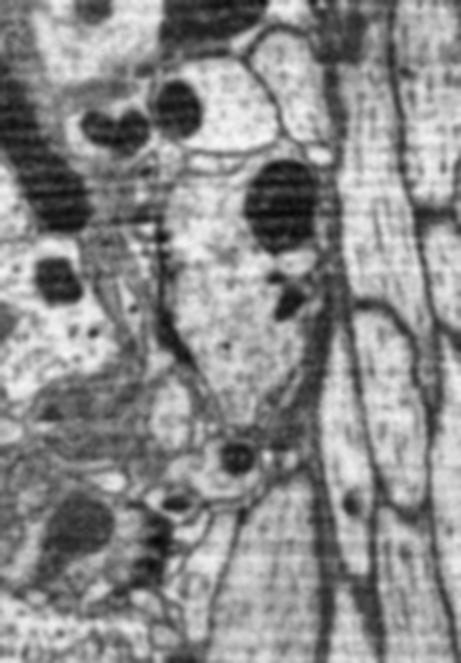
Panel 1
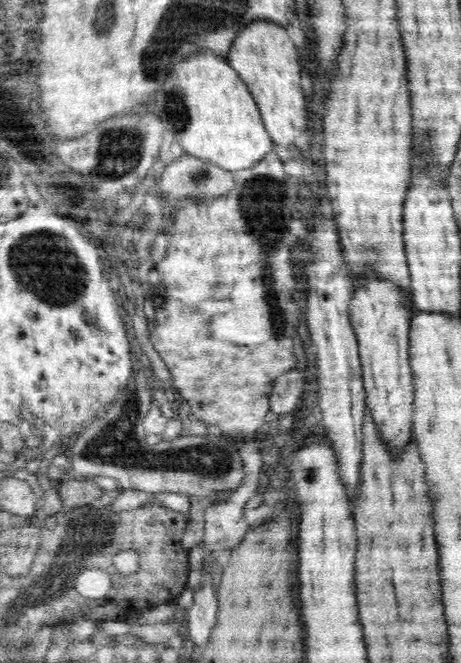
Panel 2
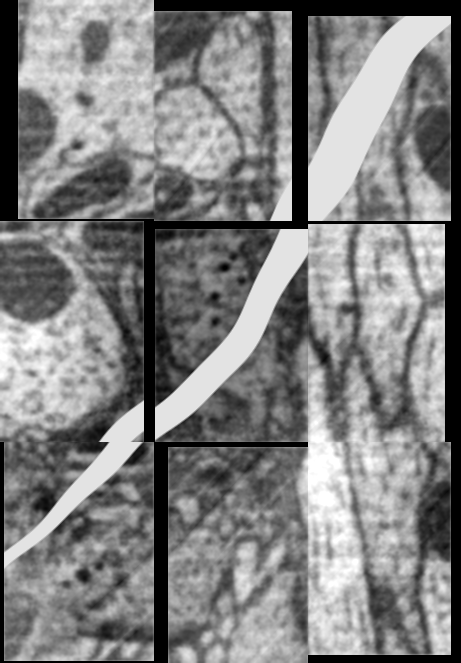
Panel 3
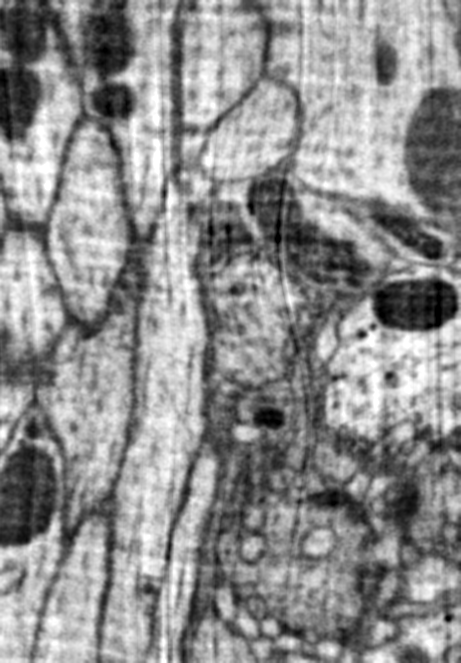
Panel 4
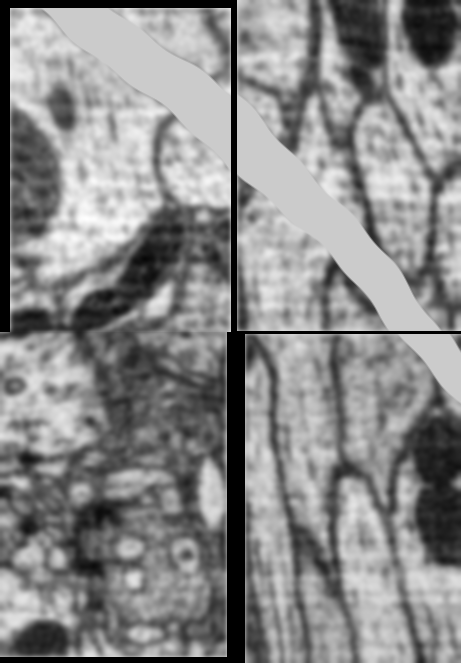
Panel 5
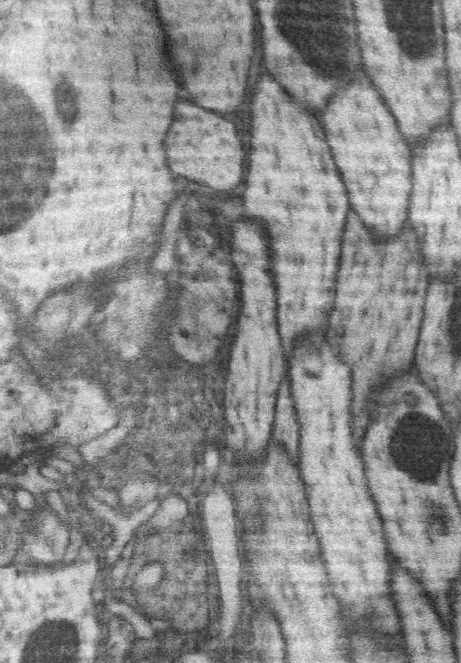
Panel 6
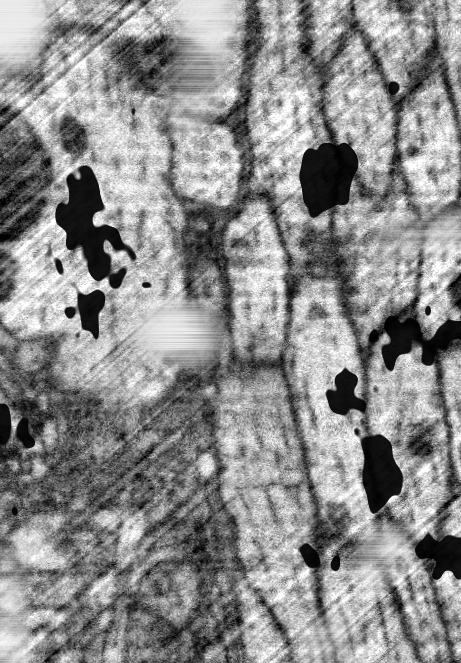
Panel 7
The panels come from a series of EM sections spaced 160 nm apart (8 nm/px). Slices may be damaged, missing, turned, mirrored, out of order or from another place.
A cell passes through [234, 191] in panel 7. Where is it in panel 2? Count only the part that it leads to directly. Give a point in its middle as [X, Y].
[209, 107]

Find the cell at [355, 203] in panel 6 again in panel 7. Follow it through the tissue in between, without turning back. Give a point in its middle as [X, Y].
[363, 118]

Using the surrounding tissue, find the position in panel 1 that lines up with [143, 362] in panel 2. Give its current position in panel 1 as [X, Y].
[157, 357]

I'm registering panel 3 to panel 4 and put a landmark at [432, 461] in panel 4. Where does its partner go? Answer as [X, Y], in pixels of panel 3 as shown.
[25, 465]

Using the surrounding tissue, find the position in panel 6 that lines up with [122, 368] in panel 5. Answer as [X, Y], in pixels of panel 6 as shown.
[143, 353]

